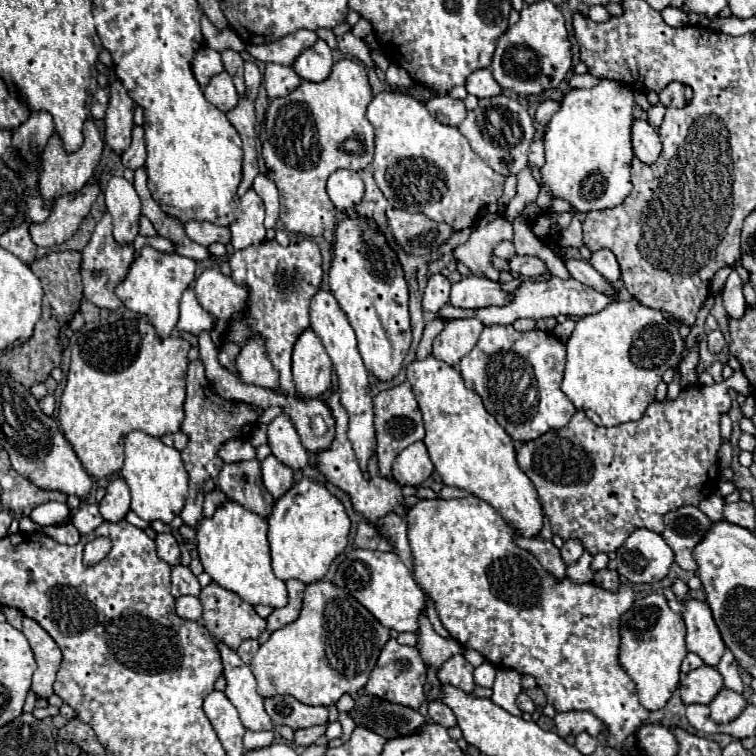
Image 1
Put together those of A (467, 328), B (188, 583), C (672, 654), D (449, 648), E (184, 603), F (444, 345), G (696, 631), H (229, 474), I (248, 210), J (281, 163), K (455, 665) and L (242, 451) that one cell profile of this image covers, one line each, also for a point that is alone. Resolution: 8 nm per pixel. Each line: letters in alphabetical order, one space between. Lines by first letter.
A F
B
C
D
E
G
H
I
J
K
L

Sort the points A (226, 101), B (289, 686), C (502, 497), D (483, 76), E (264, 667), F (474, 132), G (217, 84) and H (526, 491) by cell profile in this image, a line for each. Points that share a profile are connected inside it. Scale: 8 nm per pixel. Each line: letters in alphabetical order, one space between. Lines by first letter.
A G
B E
C H
D
F

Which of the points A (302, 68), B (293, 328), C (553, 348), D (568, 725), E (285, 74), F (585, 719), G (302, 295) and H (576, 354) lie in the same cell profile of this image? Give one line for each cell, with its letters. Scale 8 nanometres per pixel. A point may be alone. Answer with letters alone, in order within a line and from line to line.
A
B G
C
D F
E
H

